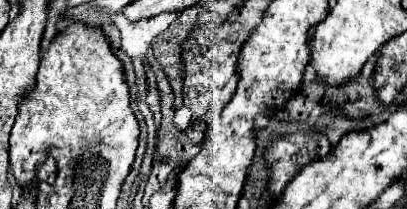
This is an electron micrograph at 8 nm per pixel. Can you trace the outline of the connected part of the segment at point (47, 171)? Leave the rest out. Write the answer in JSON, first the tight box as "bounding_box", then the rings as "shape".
{"bounding_box":[35,157,57,186],"shape":[[[48,157],[48,159],[36,168],[36,178],[35,184],[39,186],[39,182],[47,182],[49,184],[54,184],[57,176],[56,162],[53,157]]]}

